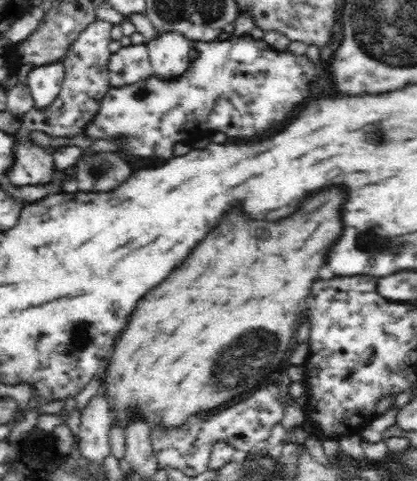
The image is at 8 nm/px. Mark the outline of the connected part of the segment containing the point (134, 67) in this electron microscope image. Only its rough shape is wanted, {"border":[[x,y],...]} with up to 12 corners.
{"border":[[145,43],[111,55],[111,88],[154,75]]}

